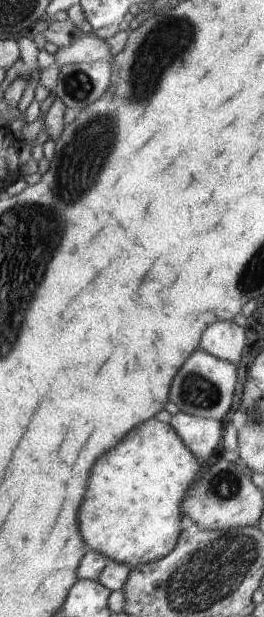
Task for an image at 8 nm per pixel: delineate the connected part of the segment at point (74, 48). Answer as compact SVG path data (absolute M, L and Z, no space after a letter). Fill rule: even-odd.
M92 33L83 34L82 37L78 37L78 41L72 41L68 47L60 47L54 54L54 64L59 66L98 61L112 63L114 56L108 41Z

